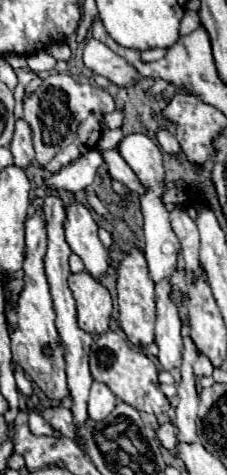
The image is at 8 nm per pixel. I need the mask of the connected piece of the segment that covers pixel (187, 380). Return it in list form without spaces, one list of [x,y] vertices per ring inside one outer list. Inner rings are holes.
[[[183,324],[183,344],[185,344],[185,352],[183,352],[183,366],[181,366],[181,384],[177,388],[179,392],[179,402],[175,408],[175,426],[179,430],[177,438],[185,440],[185,444],[193,444],[193,440],[197,440],[195,434],[195,418],[197,418],[197,392],[195,392],[195,374],[191,370],[193,360],[199,356],[193,340],[189,338],[189,328],[187,324]]]

